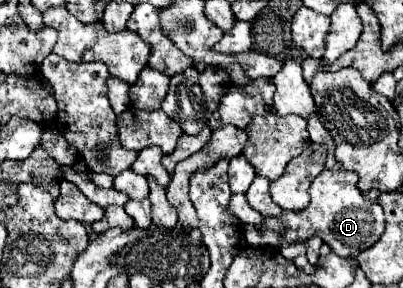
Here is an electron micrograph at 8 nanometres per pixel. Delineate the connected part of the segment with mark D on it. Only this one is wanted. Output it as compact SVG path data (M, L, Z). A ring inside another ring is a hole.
M324 170L310 184L310 204L300 212L286 212L282 220L264 220L262 230L258 234L256 228L246 226L244 240L248 246L272 246L274 248L274 232L284 232L286 240L308 240L310 236L320 236L338 256L356 256L362 250L370 248L378 242L384 232L384 214L376 202L366 200L358 186L356 172L348 170Z

